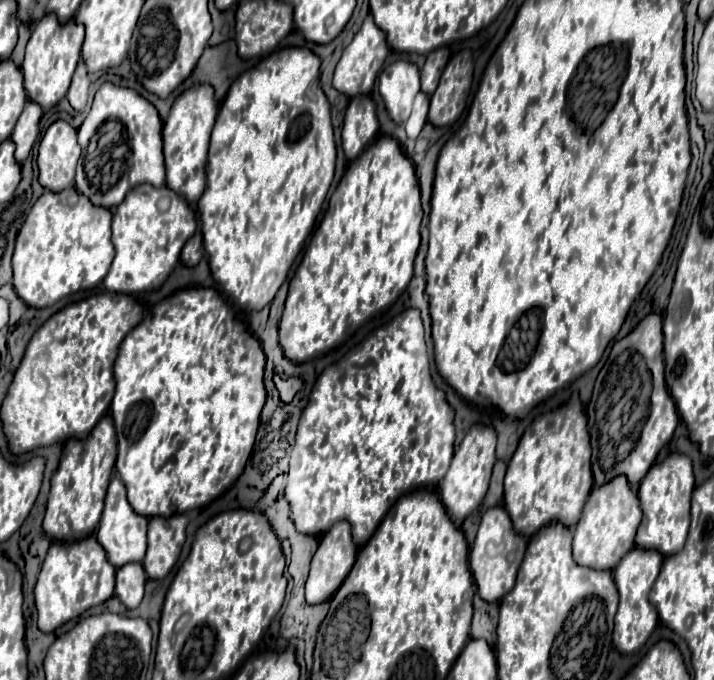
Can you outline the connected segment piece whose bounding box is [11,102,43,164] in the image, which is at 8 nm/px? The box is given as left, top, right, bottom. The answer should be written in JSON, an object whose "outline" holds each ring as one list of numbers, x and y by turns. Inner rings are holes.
{"outline":[[27,102,25,104,25,110,21,114,21,118,17,120,17,126,13,130,13,136,11,140,15,142,17,150,15,150,15,160,19,164,23,164,33,148,33,144,37,142,39,138,39,120,41,120,41,106,35,104,35,102]]}

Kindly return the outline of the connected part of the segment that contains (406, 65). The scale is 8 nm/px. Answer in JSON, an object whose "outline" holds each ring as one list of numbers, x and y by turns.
{"outline":[[399,60,387,66,379,76,379,92,395,124,405,124,419,90,421,90,421,72,411,62]]}

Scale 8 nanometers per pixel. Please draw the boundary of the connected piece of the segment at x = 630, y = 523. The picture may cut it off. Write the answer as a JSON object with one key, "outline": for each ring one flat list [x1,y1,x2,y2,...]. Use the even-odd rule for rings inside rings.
{"outline":[[625,476,615,478,605,486,591,490,589,500,583,508,583,516,577,522,573,534,573,558,577,564,593,570,613,570,619,560,635,548,635,532,641,524,641,508,637,494,629,488]]}

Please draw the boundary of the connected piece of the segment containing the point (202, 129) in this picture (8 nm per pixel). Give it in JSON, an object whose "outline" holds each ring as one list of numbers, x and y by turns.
{"outline":[[195,86,187,92,183,92,163,126,163,154,165,154,165,168,167,168,167,186,173,188,179,196,189,200,191,206,195,206,205,190,205,164,207,164,207,150,209,150,209,138,211,130,217,118,217,102,213,98,211,86]]}

